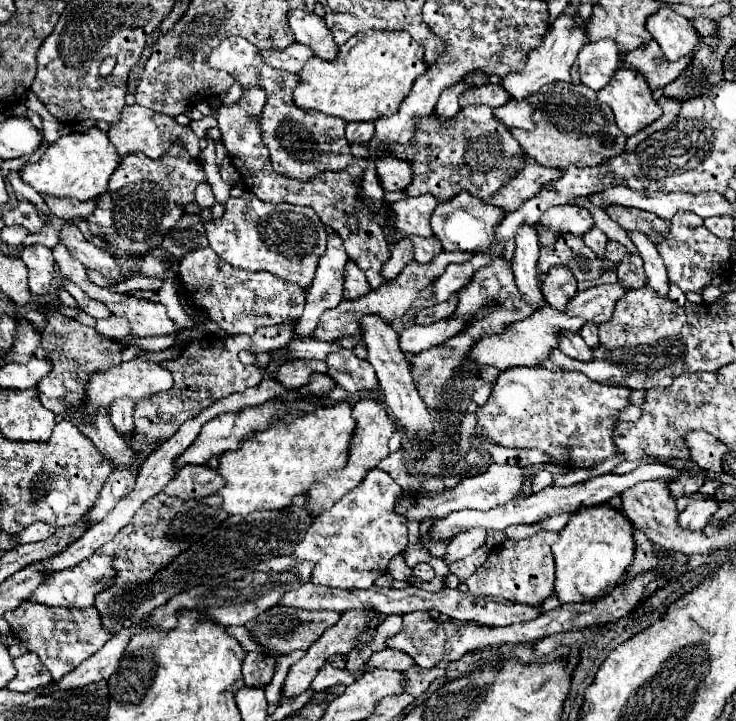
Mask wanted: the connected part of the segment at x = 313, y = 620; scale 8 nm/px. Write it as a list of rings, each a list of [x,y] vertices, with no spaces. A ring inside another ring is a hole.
[[[272,606],[254,620],[246,622],[244,626],[248,628],[250,636],[254,642],[258,642],[264,648],[266,658],[278,658],[282,654],[288,654],[292,650],[308,650],[326,628],[334,626],[336,620],[340,618],[340,612],[304,612],[296,608],[284,608],[284,606]]]

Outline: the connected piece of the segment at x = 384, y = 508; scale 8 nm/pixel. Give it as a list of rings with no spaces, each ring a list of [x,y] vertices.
[[[372,468],[366,478],[348,494],[344,494],[320,520],[314,520],[302,542],[296,546],[296,560],[308,560],[314,564],[310,582],[340,588],[340,590],[362,590],[370,588],[382,572],[386,572],[390,560],[408,544],[408,520],[396,512],[396,502],[404,496],[404,490],[392,480],[392,476],[380,468]]]

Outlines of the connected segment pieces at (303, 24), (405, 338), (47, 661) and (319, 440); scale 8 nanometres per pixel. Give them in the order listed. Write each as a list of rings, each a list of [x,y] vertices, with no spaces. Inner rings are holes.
[[[290,10],[286,18],[288,18],[288,26],[294,32],[296,42],[312,48],[314,56],[322,60],[336,58],[338,46],[332,44],[332,34],[328,32],[322,18],[318,18],[316,14],[300,12],[300,10]]]
[[[444,318],[432,326],[410,326],[400,336],[400,350],[404,354],[418,354],[428,350],[456,336],[460,330],[464,330],[466,322],[468,318]]]
[[[24,602],[14,612],[4,614],[16,638],[34,652],[40,662],[50,670],[52,680],[58,682],[72,670],[76,670],[86,658],[98,652],[114,634],[102,626],[100,612],[92,608],[56,608],[36,602]]]
[[[334,404],[332,408],[318,408],[308,416],[300,416],[292,424],[274,422],[268,432],[252,436],[240,450],[220,454],[218,472],[226,480],[224,488],[216,492],[222,498],[222,508],[230,516],[248,516],[262,510],[290,508],[292,498],[310,490],[316,484],[316,474],[334,474],[346,466],[348,436],[352,436],[354,420],[350,404]]]

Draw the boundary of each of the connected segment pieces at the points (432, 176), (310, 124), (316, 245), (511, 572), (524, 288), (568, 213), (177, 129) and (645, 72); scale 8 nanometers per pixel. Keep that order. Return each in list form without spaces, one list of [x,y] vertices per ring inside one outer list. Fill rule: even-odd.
[[[468,106],[456,116],[456,120],[436,128],[432,116],[420,120],[418,132],[414,132],[410,144],[398,144],[392,148],[392,156],[410,160],[414,164],[414,182],[408,186],[408,196],[432,194],[438,202],[448,202],[458,196],[462,190],[472,192],[480,198],[494,196],[502,184],[508,184],[516,176],[516,168],[510,168],[512,158],[524,156],[520,144],[510,136],[510,130],[494,118],[490,108]]]
[[[228,38],[218,48],[212,50],[208,64],[216,70],[224,70],[232,74],[232,78],[242,86],[242,90],[258,86],[266,90],[268,100],[258,116],[258,124],[262,130],[262,140],[270,150],[272,168],[292,180],[308,182],[322,172],[336,172],[350,164],[350,144],[344,138],[344,120],[336,116],[324,116],[322,112],[304,112],[292,104],[292,90],[298,84],[298,76],[290,72],[276,72],[264,64],[258,48],[244,38]]]
[[[244,192],[240,198],[228,198],[224,216],[204,222],[204,228],[210,248],[228,264],[266,270],[306,288],[312,284],[320,260],[320,222],[316,218],[308,206],[270,204],[258,200],[254,192]]]
[[[538,530],[534,536],[524,540],[506,540],[500,546],[496,546],[486,562],[466,578],[466,586],[470,588],[472,596],[492,596],[492,598],[504,598],[516,604],[524,606],[536,606],[542,604],[554,590],[554,556],[550,546],[558,542],[560,532],[552,530]]]
[[[520,228],[520,236],[516,236],[516,252],[512,260],[512,272],[516,286],[522,294],[522,300],[528,306],[544,308],[546,300],[540,290],[540,282],[536,278],[536,262],[538,262],[538,236],[534,228]]]
[[[574,204],[550,208],[536,226],[536,230],[540,232],[540,242],[544,242],[544,246],[552,244],[554,236],[560,232],[572,232],[576,236],[584,236],[584,232],[588,232],[590,228],[594,228],[592,214],[588,212],[588,208]]]
[[[132,104],[132,106],[124,108],[124,120],[120,124],[110,126],[108,138],[116,146],[120,158],[124,158],[124,156],[128,156],[132,152],[144,152],[150,158],[160,158],[160,156],[168,154],[168,150],[178,140],[182,140],[182,146],[186,148],[186,152],[190,152],[192,158],[198,158],[202,154],[202,150],[198,146],[200,140],[196,138],[196,134],[192,132],[190,126],[180,126],[180,124],[176,124],[174,118],[162,116],[162,114],[152,112],[150,108],[144,108],[144,106],[138,106],[138,104]]]
[[[650,40],[648,44],[644,44],[644,46],[628,52],[624,56],[622,68],[640,72],[646,78],[648,86],[652,90],[658,90],[658,88],[664,88],[666,84],[670,84],[672,80],[676,80],[676,76],[688,64],[690,64],[690,56],[684,56],[678,62],[668,62],[664,58],[664,54],[660,52],[658,42],[656,40]]]

